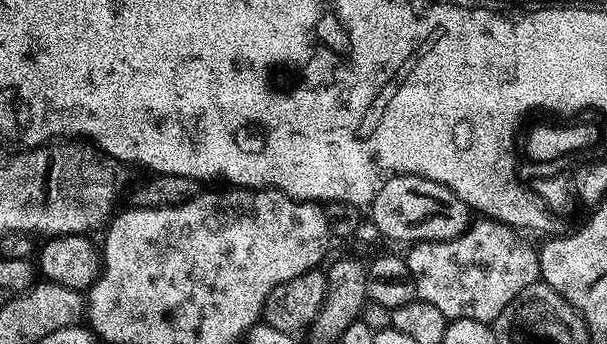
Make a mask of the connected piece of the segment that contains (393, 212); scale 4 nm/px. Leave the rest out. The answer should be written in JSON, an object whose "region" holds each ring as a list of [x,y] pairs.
{"region":[[[392,175],[369,204],[368,219],[375,223],[382,237],[413,245],[439,243],[462,235],[472,222],[472,212],[470,206],[460,201],[460,197],[456,197],[456,193],[452,193],[444,183],[419,175]]]}

